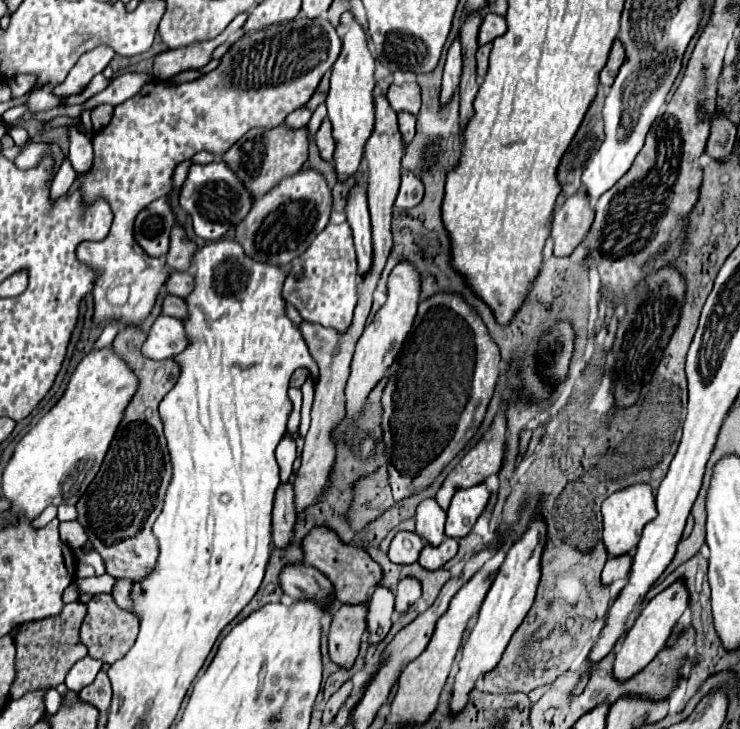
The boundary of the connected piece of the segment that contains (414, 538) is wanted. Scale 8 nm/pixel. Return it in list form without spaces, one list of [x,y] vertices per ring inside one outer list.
[[[399,531],[389,545],[389,559],[393,563],[413,563],[423,549],[423,539],[413,531]]]

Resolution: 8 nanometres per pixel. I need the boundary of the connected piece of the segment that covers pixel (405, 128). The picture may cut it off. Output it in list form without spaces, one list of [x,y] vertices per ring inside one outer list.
[[[399,113],[399,131],[403,135],[403,145],[407,147],[415,137],[415,117],[409,113]]]

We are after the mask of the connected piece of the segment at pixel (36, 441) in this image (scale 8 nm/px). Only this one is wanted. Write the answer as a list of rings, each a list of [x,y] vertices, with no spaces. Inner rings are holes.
[[[109,349],[89,353],[73,371],[63,397],[17,443],[1,475],[3,499],[11,503],[9,515],[33,521],[49,505],[75,505],[81,491],[95,479],[115,427],[135,393],[137,379],[129,367]]]

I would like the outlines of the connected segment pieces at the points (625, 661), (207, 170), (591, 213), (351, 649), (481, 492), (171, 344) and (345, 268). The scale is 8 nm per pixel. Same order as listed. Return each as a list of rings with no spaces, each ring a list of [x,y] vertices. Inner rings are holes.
[[[677,579],[665,591],[655,595],[647,603],[643,613],[637,617],[635,625],[627,631],[623,645],[621,645],[619,653],[615,655],[615,677],[629,679],[631,675],[635,675],[635,671],[641,671],[665,647],[667,639],[671,637],[673,627],[677,625],[677,621],[683,615],[683,611],[687,609],[687,605],[689,605],[689,591],[687,591],[687,585],[683,579]]]
[[[213,161],[209,165],[191,165],[191,171],[180,189],[179,204],[191,215],[195,233],[205,241],[215,241],[221,239],[227,229],[231,229],[247,215],[247,209],[251,207],[251,197],[223,161]]]
[[[585,189],[567,197],[561,209],[553,215],[553,253],[557,257],[571,255],[573,249],[583,241],[595,217],[595,209]]]
[[[367,603],[341,605],[333,613],[331,621],[329,657],[341,667],[351,667],[359,653],[359,641],[365,629],[367,629]]]
[[[485,483],[473,485],[469,489],[457,489],[457,493],[451,499],[451,505],[447,509],[447,525],[445,525],[445,535],[447,537],[465,537],[475,521],[481,517],[489,503],[489,489]]]
[[[159,315],[151,325],[141,353],[147,359],[169,359],[187,347],[187,337],[183,335],[183,323],[175,317]]]
[[[347,223],[327,225],[315,237],[315,241],[309,245],[309,249],[291,263],[291,271],[283,283],[283,299],[293,303],[305,321],[319,323],[325,327],[335,327],[337,331],[345,331],[345,327],[351,325],[353,309],[357,303],[357,275],[359,273],[357,273],[357,259],[353,257],[353,251],[355,249],[353,249],[353,237],[351,237],[349,225]]]

